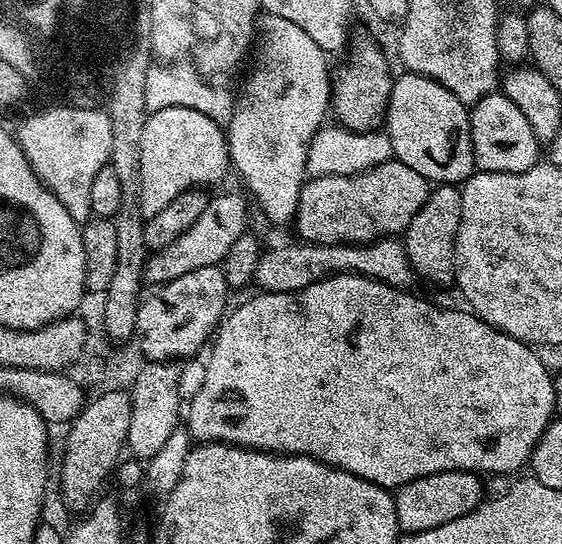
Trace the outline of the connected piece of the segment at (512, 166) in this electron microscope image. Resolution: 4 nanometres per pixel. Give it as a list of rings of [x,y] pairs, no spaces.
[[[502,93],[482,97],[470,111],[472,120],[472,148],[476,154],[476,166],[481,171],[498,173],[522,173],[538,162],[542,155],[541,144],[536,142],[530,121],[514,101]]]

